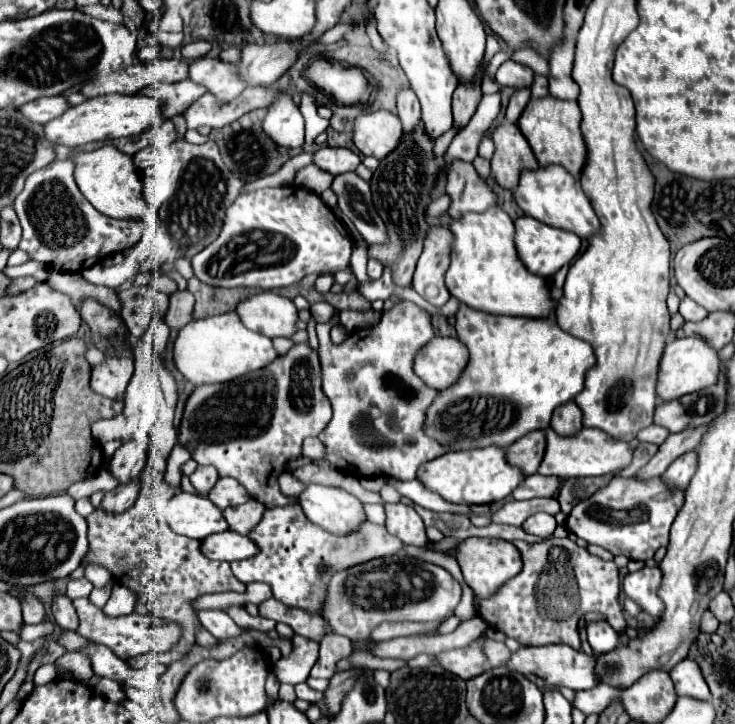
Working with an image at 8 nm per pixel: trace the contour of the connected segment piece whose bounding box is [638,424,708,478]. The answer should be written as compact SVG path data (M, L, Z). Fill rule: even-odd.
M708 424L704 426L696 426L696 428L686 428L678 434L670 434L668 440L660 446L660 450L656 452L656 456L638 472L638 476L642 478L652 478L652 476L660 476L664 474L664 470L684 452L694 450L702 436L708 432Z

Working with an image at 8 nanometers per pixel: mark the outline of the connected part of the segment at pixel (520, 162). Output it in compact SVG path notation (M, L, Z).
M504 120L494 130L492 140L496 144L496 152L492 158L492 174L496 176L496 182L502 188L514 190L524 170L538 168L534 152L528 140L518 130L518 126L510 124L508 120Z

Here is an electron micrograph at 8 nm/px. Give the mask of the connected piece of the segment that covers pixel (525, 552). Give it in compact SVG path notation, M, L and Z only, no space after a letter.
M548 538L534 544L514 540L514 546L520 550L524 562L520 572L522 582L506 582L490 598L474 596L474 610L490 628L504 632L524 646L568 644L574 650L580 650L578 622L588 612L608 616L616 630L626 628L624 612L618 602L618 566L614 562L592 556L570 538Z

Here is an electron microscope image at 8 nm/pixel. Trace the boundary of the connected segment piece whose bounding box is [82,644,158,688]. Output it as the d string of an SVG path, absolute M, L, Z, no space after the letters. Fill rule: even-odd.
M92 644L82 652L90 656L94 672L102 678L110 678L118 684L128 684L132 688L142 688L146 684L150 686L158 684L158 674L154 670L136 670L128 666L128 662L116 658L116 654L112 654L112 650L108 650L102 644Z

